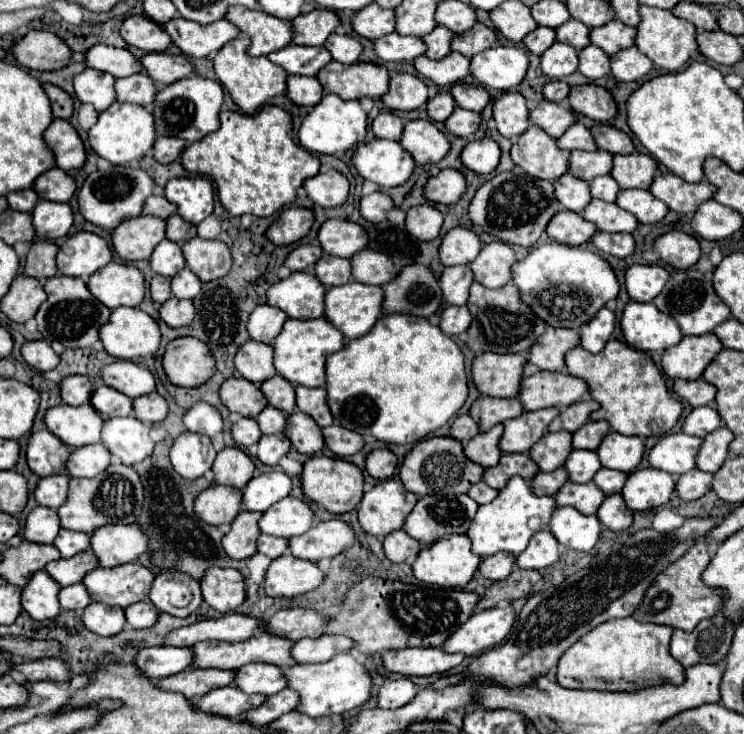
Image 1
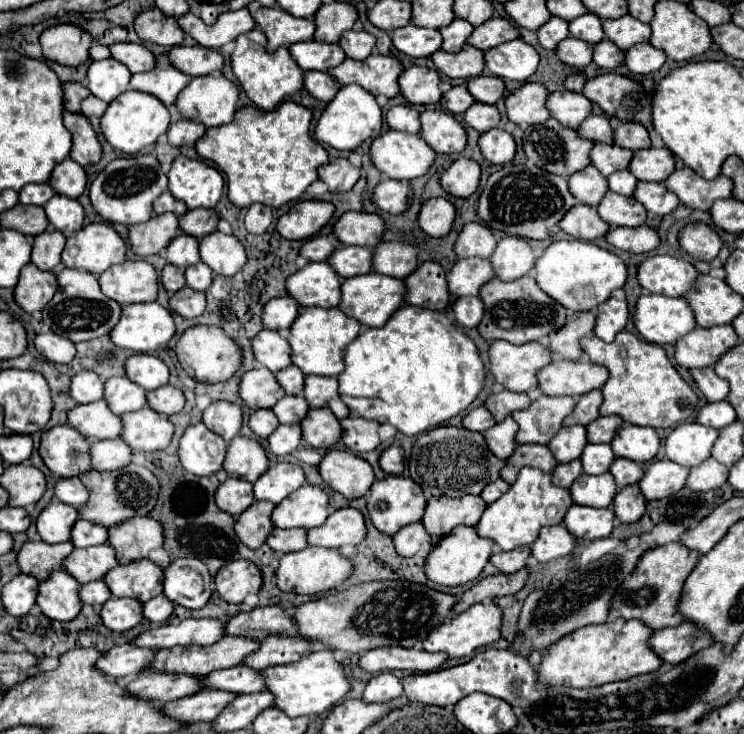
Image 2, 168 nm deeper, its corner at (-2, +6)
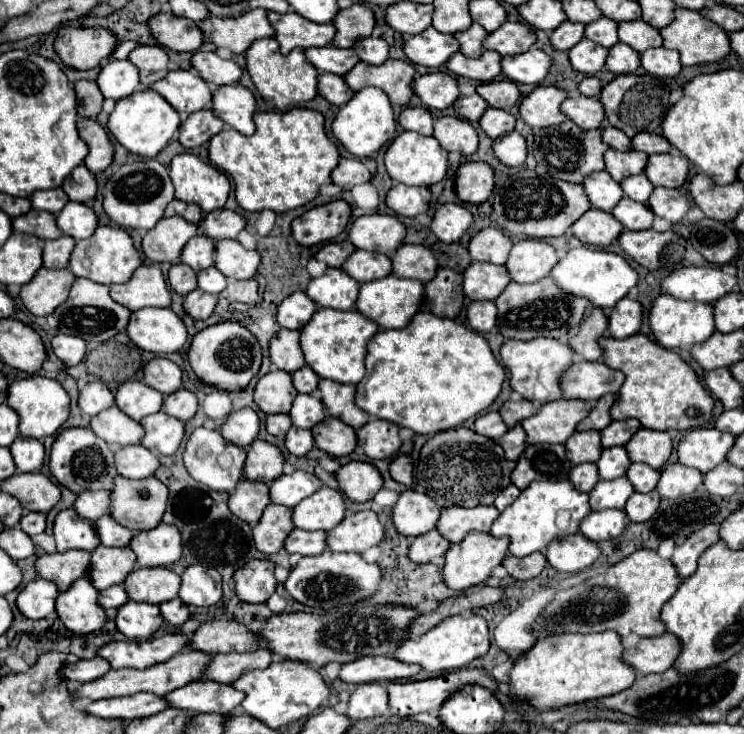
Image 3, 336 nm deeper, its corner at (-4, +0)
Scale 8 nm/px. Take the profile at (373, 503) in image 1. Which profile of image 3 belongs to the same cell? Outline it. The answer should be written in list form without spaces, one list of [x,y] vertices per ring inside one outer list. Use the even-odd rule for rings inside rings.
[[[405,491],[393,509],[393,523],[401,535],[415,537],[435,529],[439,515],[441,509],[433,499],[417,491]]]

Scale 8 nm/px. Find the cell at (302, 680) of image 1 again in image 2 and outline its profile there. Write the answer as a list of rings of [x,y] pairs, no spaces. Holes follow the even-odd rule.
[[[315,651],[297,663],[273,665],[265,669],[263,675],[267,679],[267,691],[275,695],[275,707],[283,709],[289,717],[319,715],[329,711],[339,701],[343,701],[345,693],[351,689],[343,665],[333,657],[333,651]]]

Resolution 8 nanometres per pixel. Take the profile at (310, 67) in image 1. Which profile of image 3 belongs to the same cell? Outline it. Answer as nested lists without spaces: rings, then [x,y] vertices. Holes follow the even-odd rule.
[[[331,45],[321,49],[307,49],[305,55],[321,73],[327,71],[335,75],[345,75],[359,63],[357,53],[353,49],[337,49]]]

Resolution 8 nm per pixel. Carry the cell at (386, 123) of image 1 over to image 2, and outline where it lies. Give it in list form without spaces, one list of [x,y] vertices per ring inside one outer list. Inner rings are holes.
[[[397,105],[391,107],[385,115],[385,121],[389,129],[395,131],[405,131],[405,133],[419,133],[419,113],[411,105]]]

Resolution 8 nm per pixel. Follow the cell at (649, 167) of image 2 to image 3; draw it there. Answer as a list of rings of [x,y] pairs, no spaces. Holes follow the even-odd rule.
[[[663,153],[651,155],[645,175],[657,187],[681,187],[687,181],[689,173],[689,159],[677,153]]]

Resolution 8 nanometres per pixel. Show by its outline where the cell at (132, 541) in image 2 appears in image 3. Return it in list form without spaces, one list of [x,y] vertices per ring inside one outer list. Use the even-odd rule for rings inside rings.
[[[159,523],[155,529],[139,531],[129,547],[137,555],[139,567],[167,567],[181,557],[181,533],[173,525]]]

